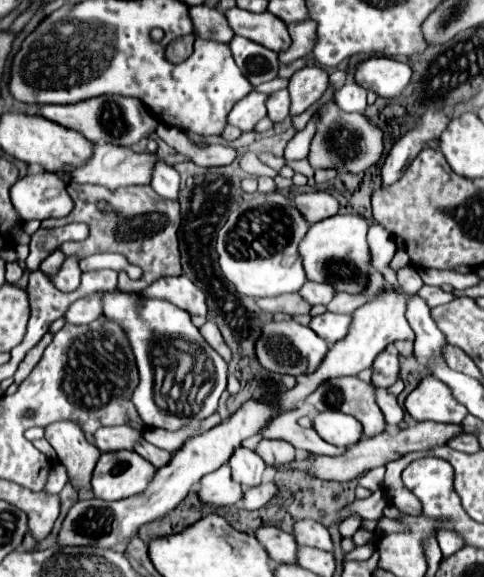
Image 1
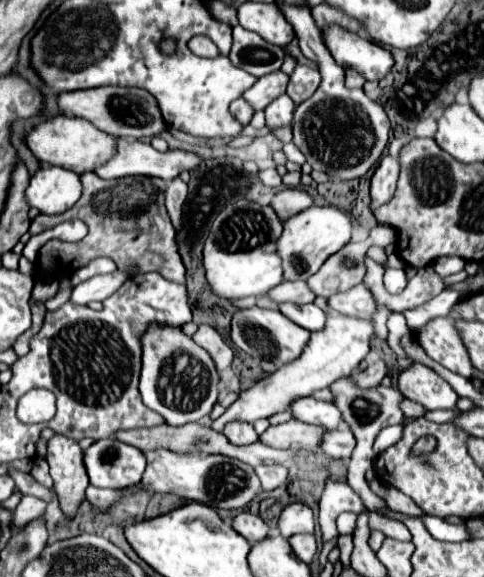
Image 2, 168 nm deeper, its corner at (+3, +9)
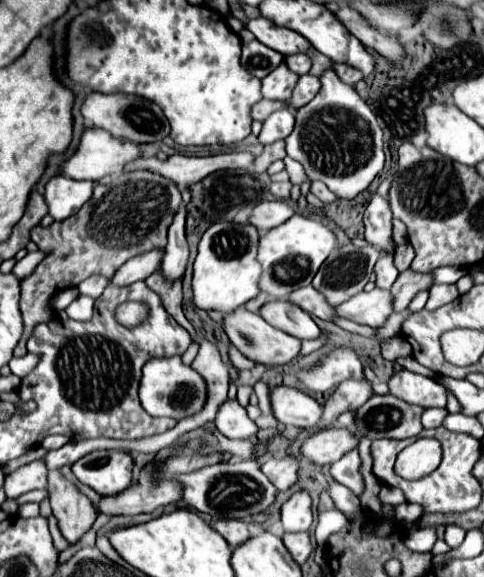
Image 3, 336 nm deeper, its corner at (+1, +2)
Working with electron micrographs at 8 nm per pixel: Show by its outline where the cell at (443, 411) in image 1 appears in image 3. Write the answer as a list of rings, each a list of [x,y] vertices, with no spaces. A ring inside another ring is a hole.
[[[407,369],[393,373],[393,377],[389,379],[389,391],[401,401],[421,405],[425,409],[447,405],[447,389],[441,383]]]

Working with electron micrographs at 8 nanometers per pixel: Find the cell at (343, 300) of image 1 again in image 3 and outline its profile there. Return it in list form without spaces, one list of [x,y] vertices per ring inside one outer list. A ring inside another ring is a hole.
[[[373,289],[373,291],[361,291],[353,295],[349,301],[341,303],[335,307],[339,317],[351,319],[359,325],[369,325],[369,327],[381,327],[385,319],[393,313],[393,303],[391,303],[391,293],[383,289]]]

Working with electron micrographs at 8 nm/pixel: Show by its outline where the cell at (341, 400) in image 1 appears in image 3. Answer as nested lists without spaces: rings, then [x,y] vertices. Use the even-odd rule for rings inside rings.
[[[373,395],[355,411],[357,439],[407,439],[423,431],[423,407],[409,405],[393,395]]]

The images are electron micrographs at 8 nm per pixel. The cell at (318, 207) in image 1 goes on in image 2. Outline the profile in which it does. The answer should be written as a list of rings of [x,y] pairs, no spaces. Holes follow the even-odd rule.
[[[285,188],[281,192],[275,194],[275,198],[271,200],[271,208],[275,210],[275,214],[279,216],[279,220],[287,220],[293,214],[299,214],[301,210],[309,208],[313,204],[313,198],[299,190],[299,188]]]

